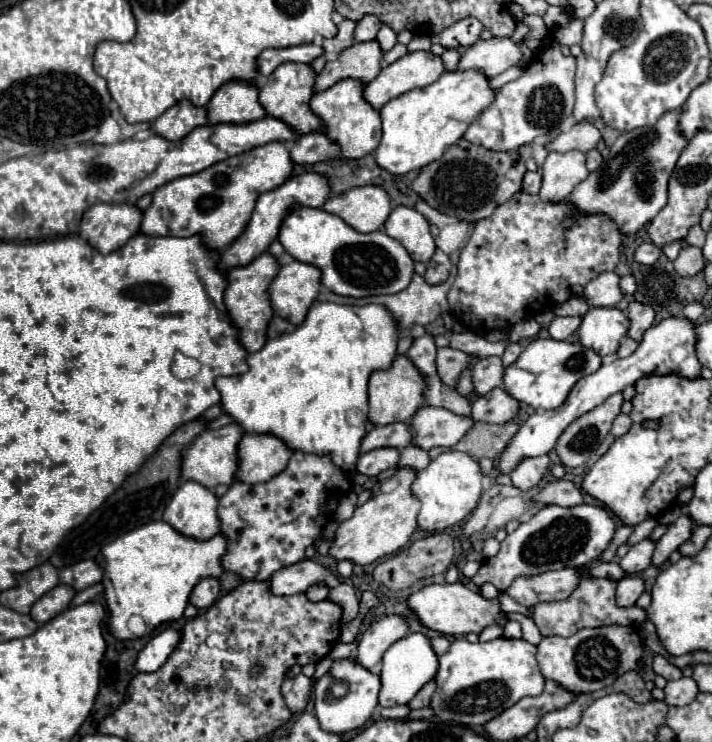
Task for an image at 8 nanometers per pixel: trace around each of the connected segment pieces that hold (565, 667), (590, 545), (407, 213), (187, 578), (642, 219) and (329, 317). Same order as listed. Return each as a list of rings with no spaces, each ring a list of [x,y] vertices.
[[[598,627],[580,629],[572,637],[544,637],[538,645],[538,665],[546,679],[552,679],[572,693],[590,693],[612,685],[626,671],[638,669],[642,641],[634,627]]]
[[[588,503],[576,507],[546,505],[534,517],[520,523],[520,527],[500,543],[498,555],[486,559],[480,565],[478,573],[472,577],[472,581],[476,585],[488,581],[496,585],[498,591],[506,591],[518,575],[536,575],[550,569],[586,565],[604,553],[614,533],[616,523],[604,507]]]
[[[400,205],[392,209],[390,217],[386,219],[384,231],[392,239],[400,241],[414,261],[428,263],[436,251],[434,239],[428,229],[428,221],[412,207]]]
[[[150,521],[106,545],[96,559],[104,567],[102,585],[110,609],[112,635],[136,639],[138,635],[128,629],[128,621],[134,615],[142,617],[146,631],[182,619],[194,585],[202,577],[220,577],[224,573],[222,553],[226,553],[226,537],[222,533],[200,541],[178,533],[166,521]]]
[[[670,111],[664,113],[652,127],[622,133],[610,147],[610,155],[604,159],[602,167],[576,185],[568,197],[570,203],[584,213],[610,215],[622,233],[636,233],[640,227],[648,225],[666,205],[668,179],[682,149],[688,145],[688,139],[682,137],[682,131],[678,129],[680,117],[680,111]]]
[[[314,303],[306,321],[292,333],[268,339],[264,349],[250,353],[248,371],[234,377],[218,377],[216,389],[222,395],[222,409],[232,415],[246,433],[272,433],[288,443],[294,451],[328,453],[332,461],[354,473],[360,443],[368,423],[368,379],[378,369],[390,369],[398,349],[398,325],[382,305],[370,303],[362,307],[338,303]]]

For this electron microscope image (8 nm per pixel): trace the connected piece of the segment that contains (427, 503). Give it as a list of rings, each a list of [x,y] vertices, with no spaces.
[[[446,451],[430,461],[430,465],[418,471],[412,483],[412,493],[420,499],[418,527],[426,531],[444,531],[460,521],[464,521],[480,503],[482,497],[482,469],[478,461],[462,451]]]

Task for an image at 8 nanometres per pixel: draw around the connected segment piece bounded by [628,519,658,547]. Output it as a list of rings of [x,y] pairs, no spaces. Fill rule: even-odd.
[[[646,519],[646,521],[638,523],[638,525],[636,525],[636,529],[634,529],[634,533],[632,533],[632,535],[630,535],[630,539],[628,539],[628,545],[632,547],[632,545],[640,543],[642,539],[650,537],[650,533],[654,531],[654,527],[656,527],[656,525],[658,525],[658,523],[656,523],[654,519]]]

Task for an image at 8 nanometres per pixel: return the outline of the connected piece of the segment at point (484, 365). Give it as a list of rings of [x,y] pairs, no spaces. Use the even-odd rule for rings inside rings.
[[[484,357],[476,361],[472,369],[472,381],[478,395],[492,391],[494,387],[502,387],[502,359],[500,357]]]

